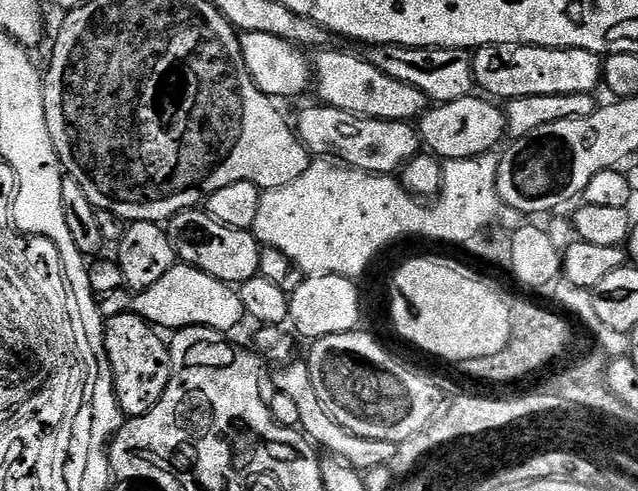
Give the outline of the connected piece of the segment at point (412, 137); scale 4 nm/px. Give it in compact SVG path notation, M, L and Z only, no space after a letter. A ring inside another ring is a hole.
M315 103L311 109L306 109L299 115L296 132L299 141L315 158L326 159L331 155L335 158L343 157L338 159L345 162L349 168L365 173L397 174L424 149L417 128L411 122L357 117L348 111L333 109L331 105L321 103Z

